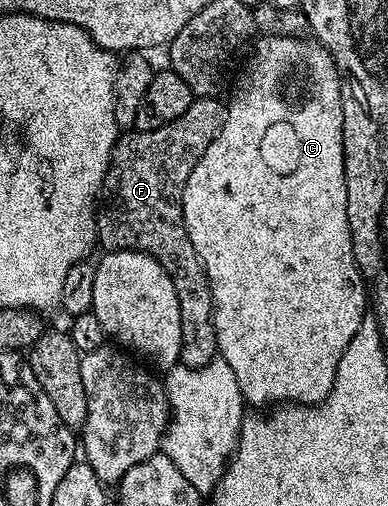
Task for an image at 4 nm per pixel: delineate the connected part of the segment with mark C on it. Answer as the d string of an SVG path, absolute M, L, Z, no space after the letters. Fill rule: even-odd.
M266 35L262 40L259 38L253 44L254 56L250 59L250 64L246 67L246 72L238 79L238 88L234 91L230 103L225 104L226 120L220 129L218 136L212 141L212 145L208 145L208 149L204 149L204 153L200 157L200 161L196 161L196 165L192 169L192 173L188 177L188 181L184 185L184 193L182 194L182 216L184 217L184 225L188 229L188 237L192 241L192 245L198 254L198 260L201 261L202 267L206 270L206 276L210 282L210 292L214 298L214 324L216 325L216 341L218 342L218 352L220 358L228 361L228 365L232 365L232 373L236 373L236 381L242 390L243 400L247 404L255 403L255 408L262 409L266 399L278 399L283 404L288 403L305 403L307 405L317 405L322 403L328 397L328 393L334 384L334 378L338 375L338 366L340 365L340 357L344 357L344 353L348 349L348 345L352 341L352 337L356 337L356 329L360 329L362 320L368 315L368 283L362 277L362 270L358 268L358 262L354 256L354 242L350 236L350 222L348 221L348 185L346 184L346 174L344 173L344 145L342 144L342 130L344 129L344 113L342 112L342 101L344 98L344 83L340 78L340 67L336 62L330 50L322 46L321 43L313 38L297 39L294 35Z

